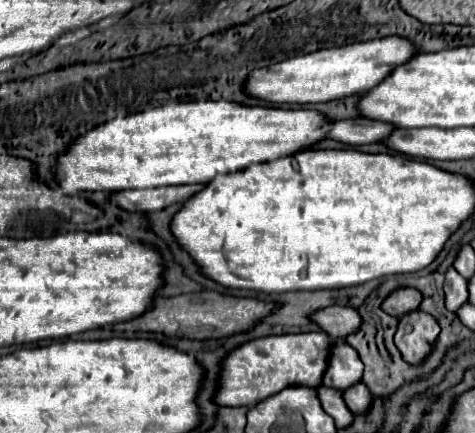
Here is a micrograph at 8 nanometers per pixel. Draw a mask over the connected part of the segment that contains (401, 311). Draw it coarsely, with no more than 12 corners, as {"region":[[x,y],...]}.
{"region":[[398,288],[384,302],[390,316],[418,310],[422,294],[416,288]]}

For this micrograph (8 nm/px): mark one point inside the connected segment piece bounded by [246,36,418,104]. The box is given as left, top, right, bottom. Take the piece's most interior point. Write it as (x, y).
(332, 73)

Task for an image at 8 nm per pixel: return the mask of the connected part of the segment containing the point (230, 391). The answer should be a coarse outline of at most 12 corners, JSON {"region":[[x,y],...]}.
{"region":[[326,332],[250,340],[222,364],[220,406],[318,388]]}

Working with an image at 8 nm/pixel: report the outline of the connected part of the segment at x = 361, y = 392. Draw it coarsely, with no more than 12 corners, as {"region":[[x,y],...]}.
{"region":[[360,382],[342,396],[356,416],[366,416],[372,394]]}

